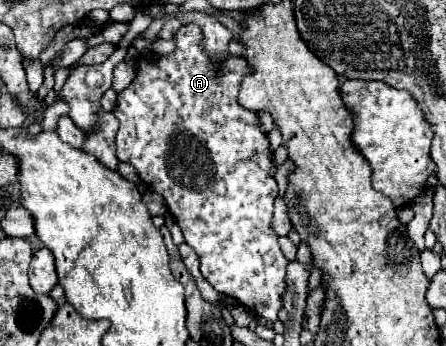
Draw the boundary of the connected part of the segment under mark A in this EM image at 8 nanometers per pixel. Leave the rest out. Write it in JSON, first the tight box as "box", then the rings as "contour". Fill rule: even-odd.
{"box":[114,24,286,322],"contour":[[[188,24],[188,26],[182,26],[178,30],[178,34],[174,36],[176,40],[176,52],[170,54],[170,56],[164,56],[164,58],[158,58],[158,64],[150,64],[150,68],[142,68],[142,72],[136,74],[136,78],[132,80],[132,84],[122,90],[118,94],[118,104],[114,108],[114,116],[118,116],[118,122],[120,122],[120,130],[116,134],[116,156],[118,160],[122,162],[130,162],[140,178],[148,184],[150,190],[158,192],[168,210],[172,212],[172,216],[176,218],[178,226],[182,228],[182,234],[184,234],[184,242],[198,254],[200,258],[200,272],[204,274],[204,278],[222,294],[222,296],[230,296],[230,298],[236,298],[242,306],[246,306],[250,312],[254,314],[260,314],[264,316],[268,322],[276,322],[278,318],[278,312],[284,308],[284,292],[286,292],[286,256],[282,254],[280,250],[280,244],[278,244],[278,234],[274,232],[272,228],[272,212],[274,212],[274,200],[278,196],[278,184],[276,184],[276,164],[274,164],[274,152],[270,150],[270,140],[268,140],[268,134],[262,132],[260,128],[260,120],[258,120],[258,114],[248,110],[248,108],[242,108],[238,104],[238,92],[240,92],[240,84],[244,78],[252,76],[254,74],[254,68],[250,66],[250,62],[244,58],[244,56],[224,56],[220,62],[214,62],[208,52],[202,48],[202,30],[200,26],[196,24]]]}

